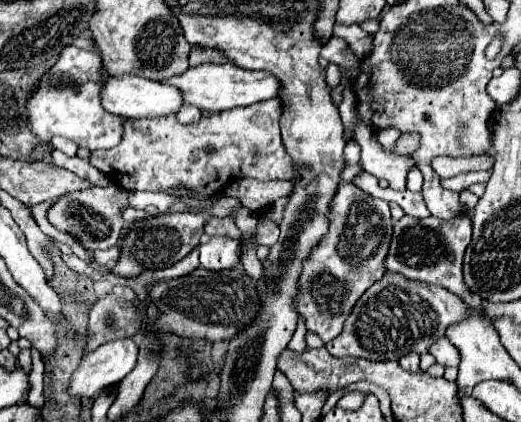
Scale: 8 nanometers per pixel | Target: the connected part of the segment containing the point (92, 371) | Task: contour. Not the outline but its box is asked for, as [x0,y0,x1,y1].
[70,337,138,397]

